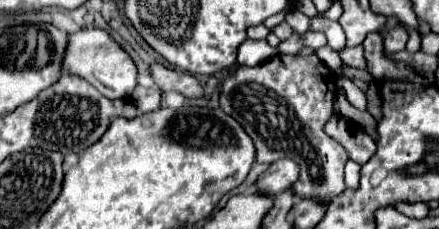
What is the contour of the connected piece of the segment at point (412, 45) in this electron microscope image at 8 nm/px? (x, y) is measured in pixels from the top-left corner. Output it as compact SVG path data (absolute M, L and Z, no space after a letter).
M398 24L403 25L405 29L408 30L409 39L406 44L406 50L412 51L412 53L414 53L414 51L418 51L418 49L420 49L420 35L418 35L418 31L416 31L414 27L410 27L406 24Z

